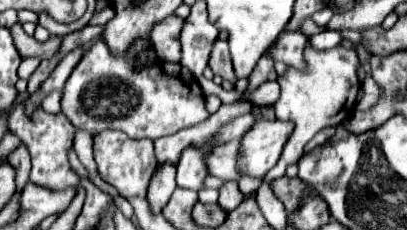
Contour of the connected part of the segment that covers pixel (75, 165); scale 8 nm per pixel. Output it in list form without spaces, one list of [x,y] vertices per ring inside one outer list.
[[[73,146],[70,148],[68,153],[68,160],[71,164],[72,169],[74,172],[80,177],[80,179],[89,179],[89,174],[84,166],[79,161]]]

